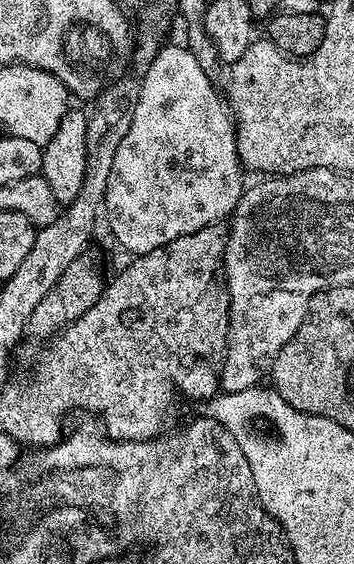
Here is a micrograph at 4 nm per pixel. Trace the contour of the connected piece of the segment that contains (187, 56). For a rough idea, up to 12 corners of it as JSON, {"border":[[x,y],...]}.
{"border":[[191,51],[140,79],[104,199],[119,248],[223,222],[233,114]]}

